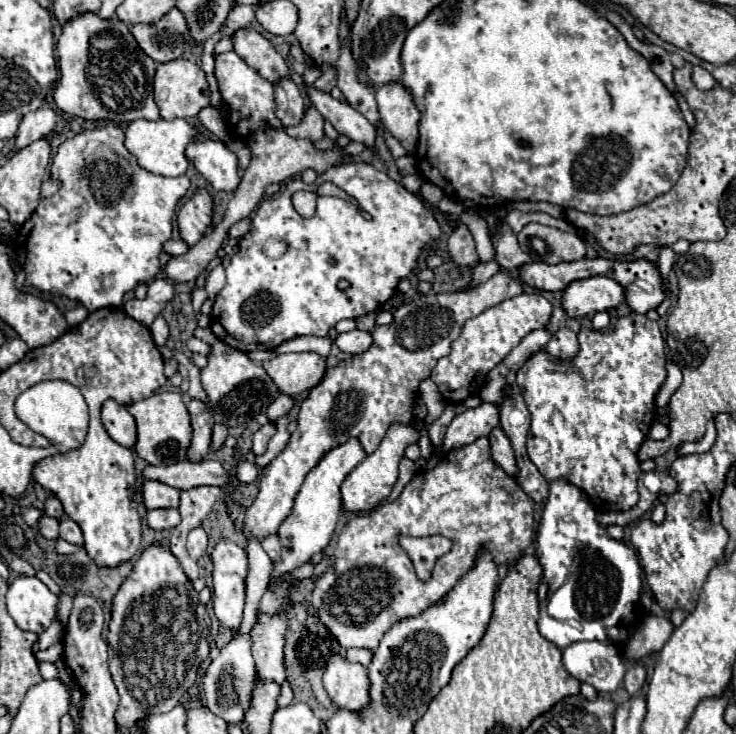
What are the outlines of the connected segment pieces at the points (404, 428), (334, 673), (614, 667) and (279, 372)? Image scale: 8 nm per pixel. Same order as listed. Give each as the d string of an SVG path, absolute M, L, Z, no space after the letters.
M393 423L385 435L385 439L381 441L381 445L371 453L367 455L349 475L347 479L343 481L341 485L341 497L343 497L343 509L345 511L351 511L351 513L359 513L359 511L369 511L373 507L377 507L393 489L395 481L397 481L397 467L399 467L399 461L403 459L405 455L405 449L411 445L411 443L417 443L419 441L419 433L413 431L411 425L405 425L405 423Z
M341 653L329 659L323 685L339 709L361 711L369 705L367 667L347 661Z
M599 641L573 643L563 649L563 663L569 675L581 683L593 685L599 693L613 693L625 675L617 647Z
M313 351L285 353L263 361L263 369L281 393L301 395L313 389L325 375L325 357Z

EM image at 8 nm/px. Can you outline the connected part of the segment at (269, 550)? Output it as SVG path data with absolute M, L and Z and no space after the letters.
M271 535L263 541L263 549L265 553L271 557L273 563L277 563L277 555L281 555L281 545L279 545L279 537L277 535Z

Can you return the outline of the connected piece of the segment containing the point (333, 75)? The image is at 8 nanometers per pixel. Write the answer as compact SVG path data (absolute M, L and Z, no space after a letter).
M328 68L324 73L309 87L315 89L323 89L323 91L331 91L337 83L337 71L335 68Z

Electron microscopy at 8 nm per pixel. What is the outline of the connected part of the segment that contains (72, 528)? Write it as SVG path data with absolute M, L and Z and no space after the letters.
M69 517L61 519L59 537L65 539L65 541L69 541L69 543L75 543L75 545L79 545L79 547L83 545L83 533L81 533L81 527L79 527L73 519L69 519Z

